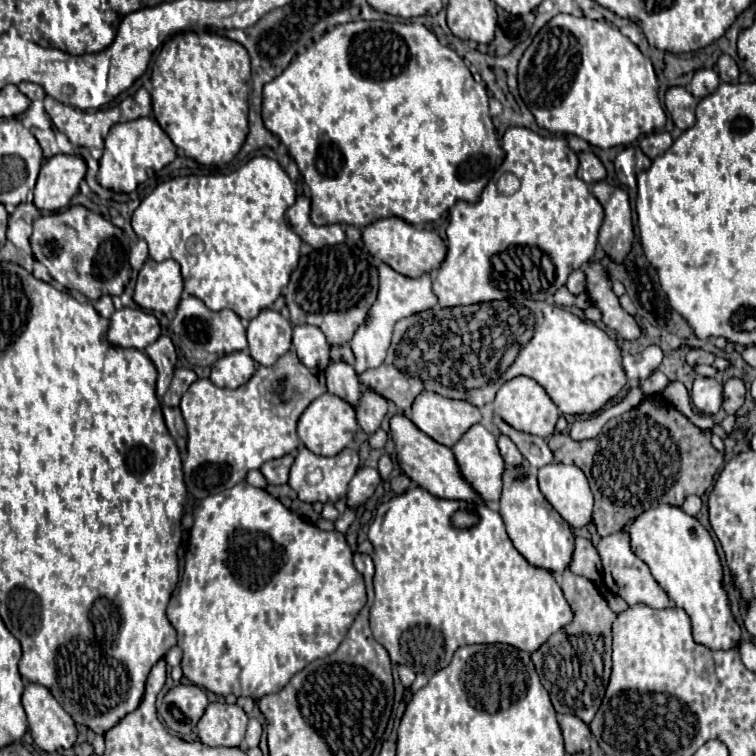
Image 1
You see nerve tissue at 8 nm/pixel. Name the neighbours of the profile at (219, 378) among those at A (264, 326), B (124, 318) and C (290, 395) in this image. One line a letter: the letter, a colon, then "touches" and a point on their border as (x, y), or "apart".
A: touches (252, 358)
B: apart
C: touches (230, 387)

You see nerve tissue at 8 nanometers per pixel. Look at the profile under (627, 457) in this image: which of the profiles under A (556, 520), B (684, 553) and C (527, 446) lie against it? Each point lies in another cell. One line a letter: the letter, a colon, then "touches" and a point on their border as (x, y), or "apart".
A: apart
B: touches (654, 507)
C: touches (551, 450)

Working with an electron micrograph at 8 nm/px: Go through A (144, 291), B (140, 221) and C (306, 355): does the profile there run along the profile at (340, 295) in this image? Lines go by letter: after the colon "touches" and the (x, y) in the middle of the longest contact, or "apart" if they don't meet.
A: apart
B: touches (292, 271)
C: touches (317, 327)

